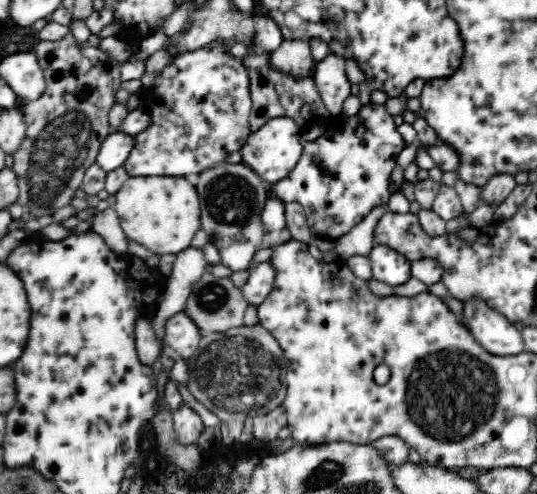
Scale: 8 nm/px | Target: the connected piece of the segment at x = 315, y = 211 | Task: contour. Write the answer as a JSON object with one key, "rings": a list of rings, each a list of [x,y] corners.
{"rings":[[[370,103],[365,107],[362,107],[358,114],[354,116],[343,116],[341,115],[338,119],[335,120],[334,124],[331,125],[327,130],[323,132],[321,136],[312,141],[302,140],[303,151],[298,161],[298,164],[290,171],[290,174],[286,176],[286,178],[282,178],[282,180],[278,180],[278,182],[270,184],[270,194],[272,197],[278,198],[284,204],[298,202],[300,205],[304,207],[307,223],[310,229],[310,232],[314,236],[322,236],[327,237],[330,240],[335,240],[339,236],[344,236],[344,234],[348,234],[350,232],[350,228],[352,226],[356,226],[359,222],[362,222],[362,219],[370,214],[370,210],[372,208],[376,208],[376,206],[380,206],[382,204],[387,204],[390,200],[390,192],[388,192],[388,186],[390,186],[390,172],[392,172],[392,168],[396,166],[396,156],[400,154],[402,148],[407,146],[407,144],[402,139],[400,133],[396,131],[396,124],[392,119],[393,115],[391,115],[383,104]]]}

